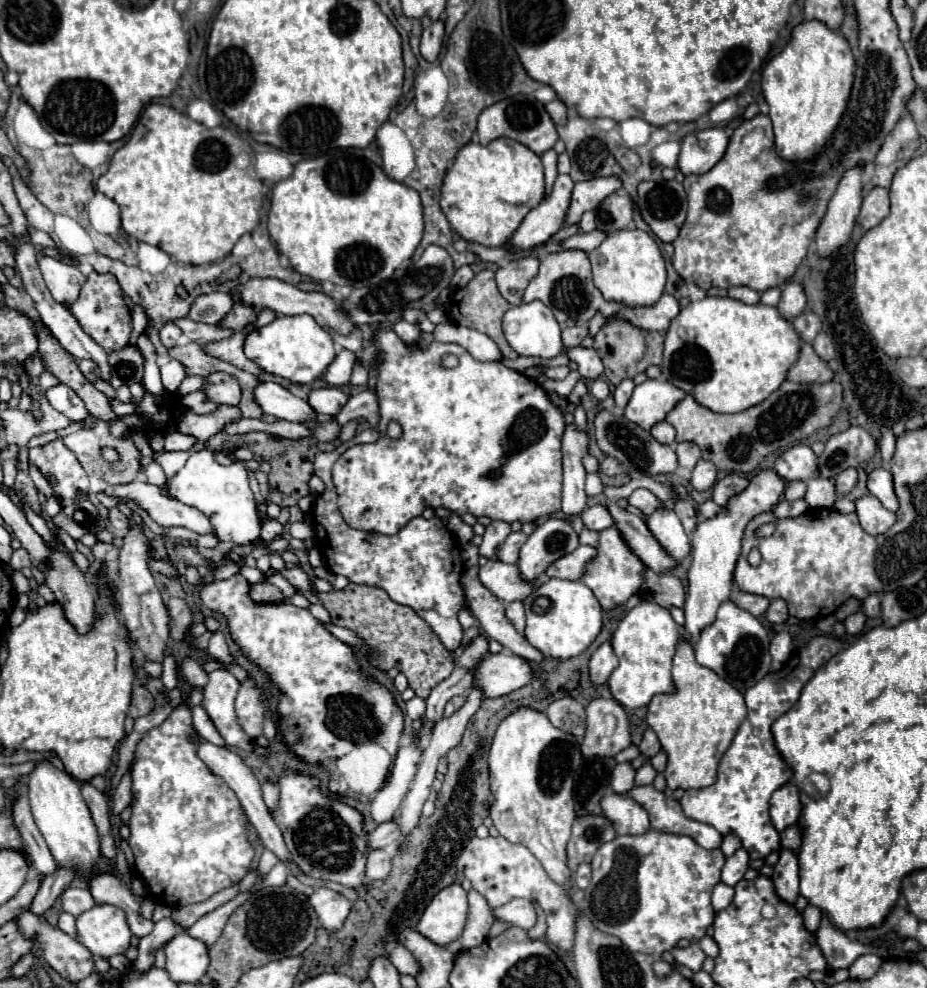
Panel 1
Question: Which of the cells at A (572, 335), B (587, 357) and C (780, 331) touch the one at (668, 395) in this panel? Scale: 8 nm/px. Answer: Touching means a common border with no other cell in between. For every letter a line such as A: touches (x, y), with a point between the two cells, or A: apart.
A: apart
B: apart
C: touches (674, 385)

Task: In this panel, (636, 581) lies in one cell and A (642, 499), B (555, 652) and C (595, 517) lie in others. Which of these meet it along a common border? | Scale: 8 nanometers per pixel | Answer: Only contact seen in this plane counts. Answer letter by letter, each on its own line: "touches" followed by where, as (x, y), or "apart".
A: apart
B: touches (592, 593)
C: touches (606, 527)

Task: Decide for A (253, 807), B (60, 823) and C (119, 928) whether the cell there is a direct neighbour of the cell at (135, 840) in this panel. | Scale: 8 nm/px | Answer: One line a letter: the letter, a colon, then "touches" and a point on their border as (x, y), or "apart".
A: touches (224, 781)
B: apart
C: apart

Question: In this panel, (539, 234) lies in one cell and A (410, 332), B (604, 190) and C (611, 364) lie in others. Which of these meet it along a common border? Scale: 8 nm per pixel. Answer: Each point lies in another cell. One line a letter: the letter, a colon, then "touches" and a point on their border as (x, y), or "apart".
A: apart
B: touches (568, 204)
C: apart

